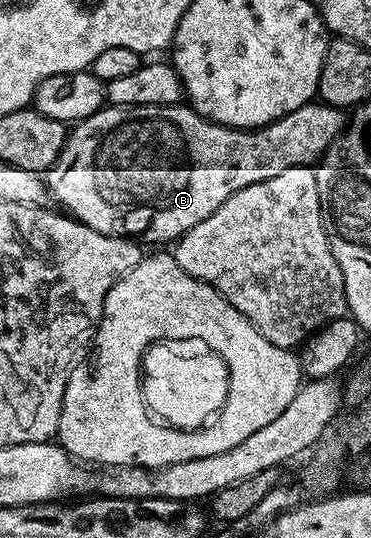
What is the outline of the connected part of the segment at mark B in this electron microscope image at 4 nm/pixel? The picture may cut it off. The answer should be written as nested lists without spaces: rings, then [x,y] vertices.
[[[186,103],[177,105],[110,105],[97,109],[95,113],[88,115],[88,119],[77,122],[69,130],[60,155],[56,159],[56,163],[52,163],[52,167],[46,170],[44,180],[46,186],[50,188],[51,198],[55,202],[59,201],[63,205],[59,206],[74,220],[82,221],[88,227],[92,227],[92,231],[131,239],[137,238],[139,236],[137,233],[146,233],[146,237],[150,241],[174,243],[189,229],[196,227],[196,223],[208,219],[208,215],[212,215],[212,211],[216,211],[216,207],[220,207],[220,203],[224,203],[236,191],[244,191],[244,187],[252,187],[252,183],[264,183],[264,179],[273,179],[276,175],[280,175],[280,171],[288,171],[288,167],[313,166],[315,163],[321,162],[323,155],[330,150],[330,144],[344,132],[347,124],[348,117],[343,110],[325,103],[311,103],[304,107],[296,107],[296,111],[276,119],[271,125],[265,125],[263,129],[229,129],[227,125],[218,125],[214,121],[204,119]]]

